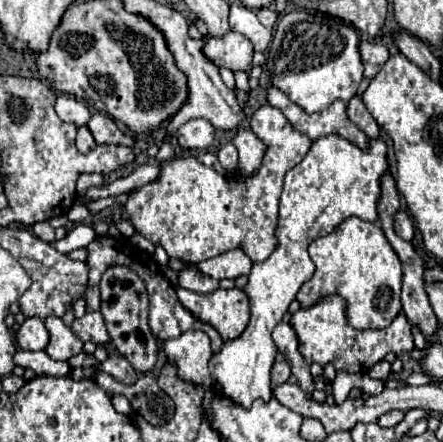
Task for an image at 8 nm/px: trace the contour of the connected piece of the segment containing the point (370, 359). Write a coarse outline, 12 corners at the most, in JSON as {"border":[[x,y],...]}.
{"border":[[325,296],[291,326],[307,364],[369,372],[413,350],[399,314],[387,330],[355,330],[345,302]]}

